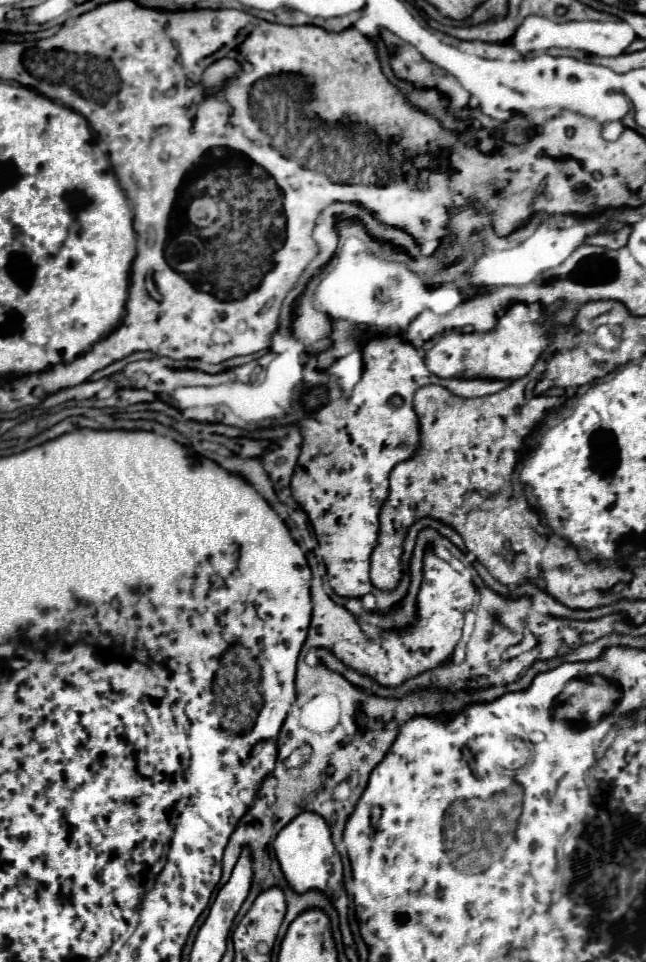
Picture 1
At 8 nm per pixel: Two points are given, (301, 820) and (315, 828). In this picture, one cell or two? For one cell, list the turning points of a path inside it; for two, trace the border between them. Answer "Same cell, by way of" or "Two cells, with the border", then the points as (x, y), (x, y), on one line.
Same cell, by way of (312, 824)

